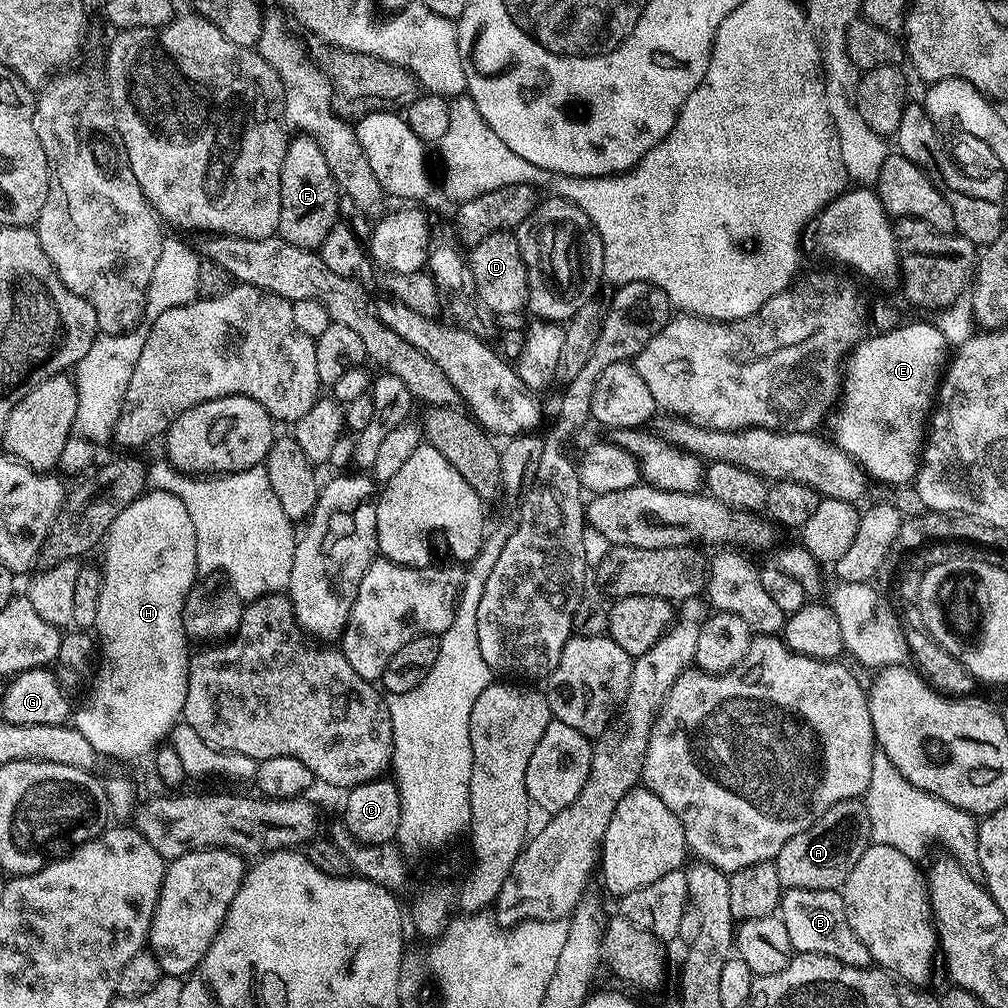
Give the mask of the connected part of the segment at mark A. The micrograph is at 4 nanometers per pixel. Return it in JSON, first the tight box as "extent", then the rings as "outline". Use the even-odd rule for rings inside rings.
{"extent":[774,798,871,892],"outline":[[[860,798],[834,802],[834,806],[830,806],[830,810],[822,814],[822,818],[802,830],[802,834],[794,834],[794,838],[790,838],[790,842],[786,842],[782,850],[778,850],[774,863],[781,889],[831,892],[843,889],[850,870],[854,870],[854,862],[862,858],[871,840],[867,803]]]}

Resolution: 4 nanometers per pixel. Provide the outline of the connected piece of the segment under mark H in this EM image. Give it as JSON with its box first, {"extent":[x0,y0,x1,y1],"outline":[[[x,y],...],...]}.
{"extent":[74,490,198,760],"outline":[[[163,490],[145,491],[137,500],[124,504],[121,507],[118,518],[110,526],[108,535],[102,541],[104,548],[104,565],[98,568],[98,587],[96,589],[96,626],[95,635],[98,637],[98,660],[100,656],[100,669],[95,669],[94,679],[91,681],[92,689],[84,700],[80,709],[75,709],[74,726],[94,746],[94,750],[101,757],[114,756],[118,760],[132,760],[135,756],[151,753],[171,733],[184,714],[184,702],[186,700],[186,682],[188,681],[188,658],[190,648],[187,648],[184,627],[182,626],[182,610],[188,597],[188,591],[198,579],[196,570],[196,535],[194,534],[194,522],[190,522],[190,514],[186,506],[182,506],[182,498],[174,498],[174,494]]]}

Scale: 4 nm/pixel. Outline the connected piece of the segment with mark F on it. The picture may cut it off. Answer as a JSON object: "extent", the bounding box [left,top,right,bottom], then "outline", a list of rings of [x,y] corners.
{"extent":[277,134,342,250],"outline":[[[296,134],[288,141],[286,158],[282,162],[280,175],[280,213],[277,235],[284,241],[302,249],[316,250],[326,234],[338,222],[342,193],[336,186],[330,166],[326,166],[326,154],[312,136]]]}

